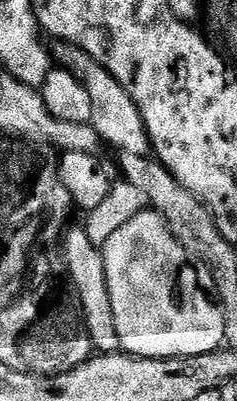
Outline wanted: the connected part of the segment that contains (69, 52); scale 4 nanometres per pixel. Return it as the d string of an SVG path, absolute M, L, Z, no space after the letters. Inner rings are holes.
M54 43L51 48L51 56L60 67L75 74L75 78L79 78L79 82L91 96L92 125L93 129L101 135L102 141L106 145L111 144L117 148L118 153L150 155L149 135L137 109L137 104L127 94L127 90L123 90L123 86L119 86L119 82L115 82L113 75L103 66L99 66L99 62L95 62L95 58L91 58L91 54L87 54L74 44Z

